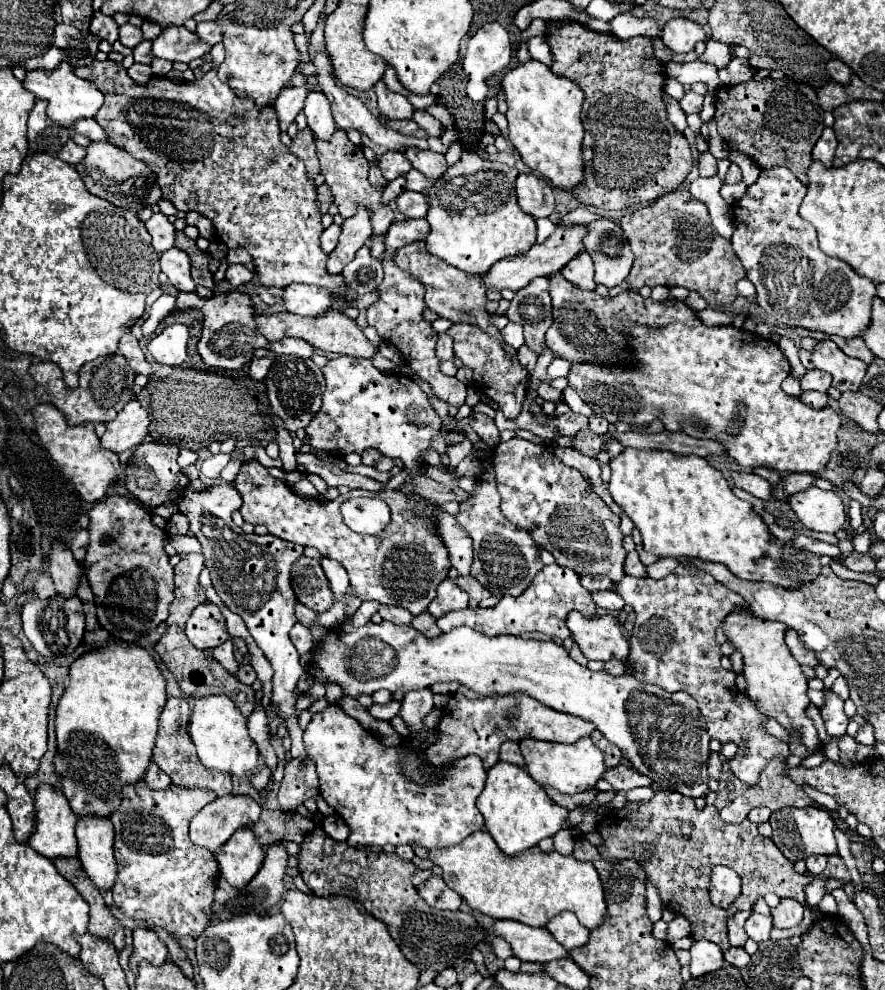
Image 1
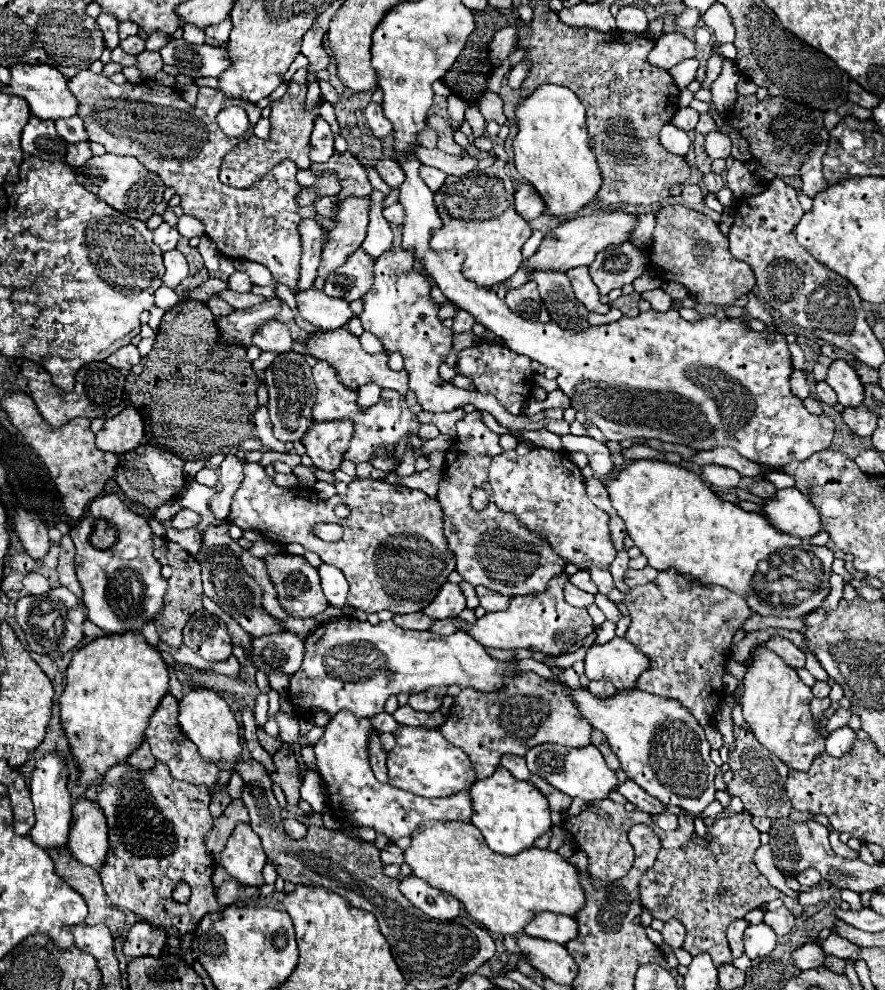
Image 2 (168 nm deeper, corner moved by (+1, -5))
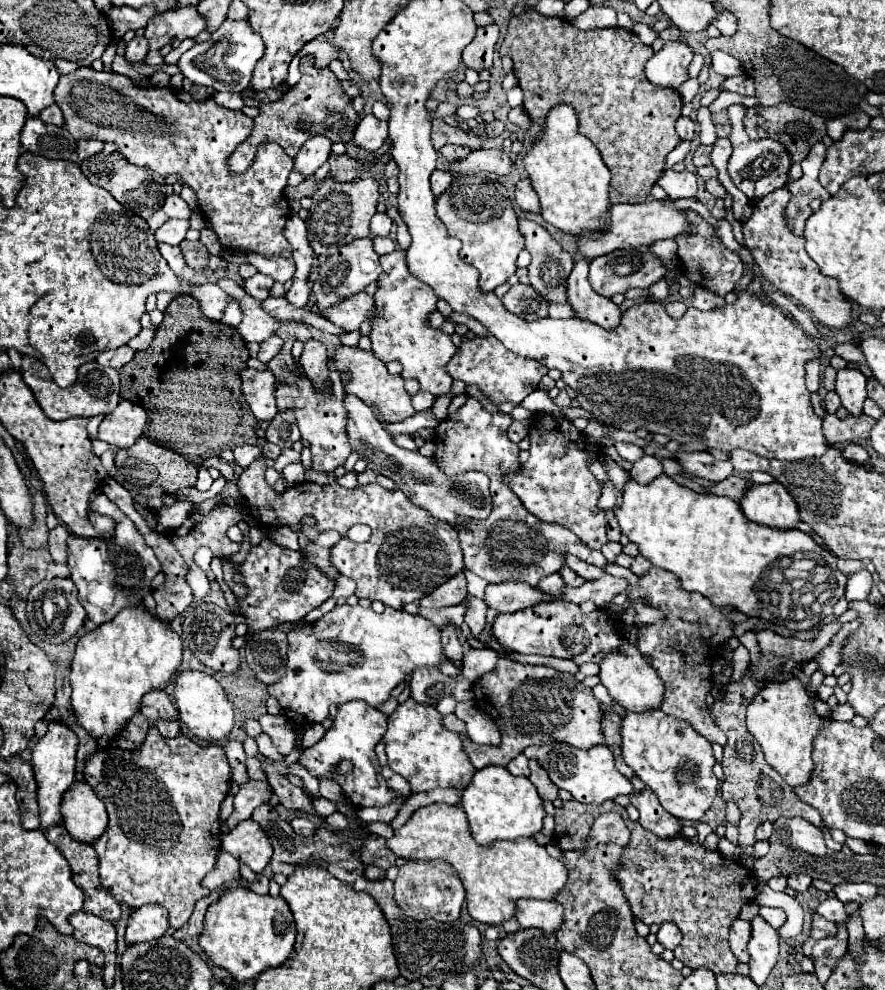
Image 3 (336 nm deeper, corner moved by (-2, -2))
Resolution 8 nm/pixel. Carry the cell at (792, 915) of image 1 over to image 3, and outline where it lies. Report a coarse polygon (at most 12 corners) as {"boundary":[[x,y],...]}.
{"boundary":[[760,908],[762,918],[772,928],[782,928],[786,912],[782,908]]}

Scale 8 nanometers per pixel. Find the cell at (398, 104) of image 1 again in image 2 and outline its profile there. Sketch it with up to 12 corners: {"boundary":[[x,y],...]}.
{"boundary":[[381,103],[367,105],[365,117],[375,137],[393,133]]}

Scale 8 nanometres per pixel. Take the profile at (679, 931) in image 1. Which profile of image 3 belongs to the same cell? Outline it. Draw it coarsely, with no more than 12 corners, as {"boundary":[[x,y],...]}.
{"boundary":[[666,922],[660,926],[656,940],[674,950],[682,934],[678,926]]}

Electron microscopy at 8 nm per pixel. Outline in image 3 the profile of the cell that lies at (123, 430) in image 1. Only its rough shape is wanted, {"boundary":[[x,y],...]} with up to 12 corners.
{"boundary":[[120,400],[98,438],[130,448],[144,432],[146,410]]}

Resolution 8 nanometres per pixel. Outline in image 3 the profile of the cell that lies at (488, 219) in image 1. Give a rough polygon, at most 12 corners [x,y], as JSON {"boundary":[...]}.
{"boundary":[[456,178],[436,216],[460,238],[482,292],[516,272],[524,248],[504,184]]}

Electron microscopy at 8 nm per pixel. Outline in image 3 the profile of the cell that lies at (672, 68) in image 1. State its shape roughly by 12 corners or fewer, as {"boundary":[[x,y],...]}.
{"boundary":[[712,52],[712,68],[724,76],[744,74],[742,64],[726,52]]}

